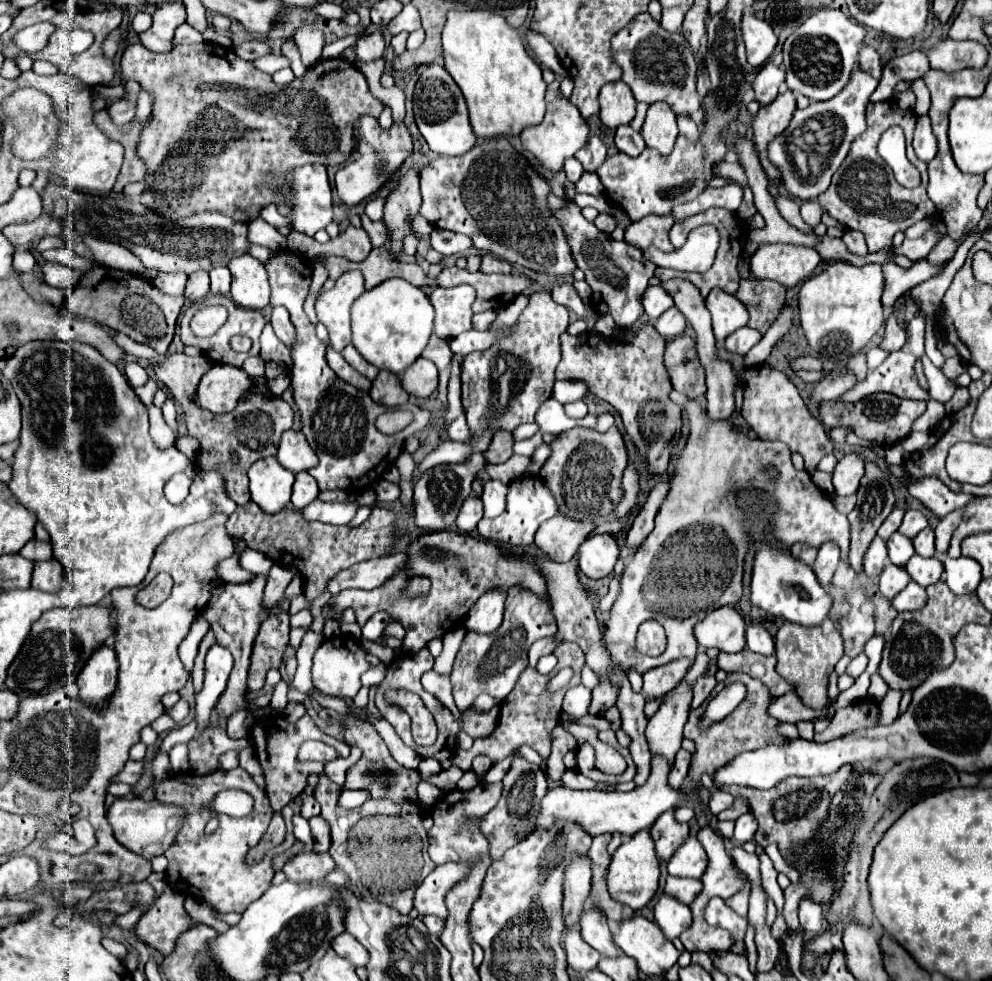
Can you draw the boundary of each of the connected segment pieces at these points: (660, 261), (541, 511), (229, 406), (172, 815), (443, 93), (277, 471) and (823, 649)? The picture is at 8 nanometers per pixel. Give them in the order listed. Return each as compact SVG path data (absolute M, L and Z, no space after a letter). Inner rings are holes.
M702 225L702 227L696 227L688 235L688 241L680 249L664 253L658 247L650 245L642 253L656 267L704 273L714 263L714 257L716 257L716 251L718 251L718 243L720 243L718 229L714 225Z
M524 475L524 477L514 479L508 485L506 499L508 499L508 503L506 503L506 511L502 515L498 515L494 519L480 519L478 533L482 539L508 543L508 545L522 545L522 547L532 545L540 523L558 513L556 499L552 497L552 491L546 487L546 483L540 475Z
M216 363L204 373L198 385L198 405L212 413L232 411L238 399L250 391L250 385L252 383L242 369Z
M120 797L116 799L110 809L108 809L108 821L114 829L114 837L120 845L124 845L126 849L130 849L132 853L142 855L144 859L152 859L156 855L164 855L166 849L174 843L178 831L184 825L186 819L186 811L180 805L172 805L172 803L162 803L158 799L154 801L146 801L142 797Z
M440 63L426 67L416 83L414 91L414 117L416 125L426 139L428 147L438 155L464 155L476 145L476 135L470 125L468 107L460 87Z
M276 457L256 461L250 471L250 495L252 501L268 513L278 513L290 503L294 473L284 469Z
M786 621L776 633L776 659L778 659L776 671L796 685L796 691L800 693L800 699L806 705L812 705L816 709L828 705L828 697L826 697L828 675L834 671L834 665L840 661L842 655L844 655L844 641L838 629L824 633L822 627L818 625L804 627Z

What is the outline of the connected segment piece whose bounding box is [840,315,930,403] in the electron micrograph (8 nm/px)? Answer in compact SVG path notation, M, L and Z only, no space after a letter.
M916 315L912 321L908 321L908 327L906 327L906 345L896 351L896 353L890 353L888 359L876 367L874 371L870 371L866 375L864 381L860 381L860 385L856 385L856 389L850 389L840 401L850 401L850 403L856 403L872 393L878 393L878 391L888 391L888 393L894 393L898 397L904 397L904 399L920 399L920 401L928 401L930 395L928 391L924 391L918 383L918 377L916 377L916 371L914 371L914 363L916 359L920 359L924 355L924 329L926 329L926 319L922 315Z

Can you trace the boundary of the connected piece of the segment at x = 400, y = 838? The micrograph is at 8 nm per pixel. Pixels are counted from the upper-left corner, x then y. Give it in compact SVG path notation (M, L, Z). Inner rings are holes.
M320 775L318 785L314 787L314 797L322 805L322 817L330 823L330 829L332 829L332 845L328 853L332 855L336 867L350 877L350 883L356 887L356 891L364 899L382 901L388 907L394 907L396 911L408 915L410 909L414 907L414 895L416 895L418 883L426 877L426 871L422 871L424 843L414 827L414 823L422 823L420 807L416 803L394 803L390 799L376 799L376 801L366 801L358 809L344 809L338 805L340 793L342 793L342 787L338 787L326 775Z

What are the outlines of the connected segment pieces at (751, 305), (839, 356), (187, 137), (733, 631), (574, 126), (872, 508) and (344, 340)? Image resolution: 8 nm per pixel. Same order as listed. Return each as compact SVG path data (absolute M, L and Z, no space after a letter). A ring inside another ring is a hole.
M742 279L736 297L746 305L750 313L748 327L758 329L762 335L784 307L786 287L768 279Z
M836 261L820 275L808 277L798 293L800 325L812 351L826 363L844 365L848 357L862 351L882 327L882 297L884 273L880 265L850 265Z
M136 43L136 45L128 45L126 51L124 51L124 65L122 65L122 75L124 79L136 79L146 91L150 91L154 95L154 109L152 109L152 117L148 121L148 125L144 127L144 133L140 137L140 145L138 145L138 151L140 151L140 159L144 159L144 163L148 165L148 177L146 177L146 189L148 193L142 195L142 203L148 205L150 209L162 213L162 215L192 215L192 213L198 213L198 211L204 211L204 209L216 209L216 211L222 211L222 213L228 213L232 219L238 219L240 223L248 223L252 221L252 217L258 217L260 209L264 205L270 205L274 203L278 207L278 211L282 215L290 215L290 205L284 197L284 193L280 191L280 185L274 181L274 179L290 179L290 171L292 167L302 167L302 165L308 165L308 163L320 163L320 165L342 165L346 161L346 151L352 151L356 147L356 139L352 135L354 131L354 123L364 117L364 115L370 115L370 117L378 117L384 109L384 103L378 101L370 89L368 89L368 81L366 77L348 61L348 59L342 59L342 57L336 57L336 59L324 59L314 63L312 67L308 67L306 75L302 79L294 79L292 83L280 87L280 85L274 85L272 83L272 77L260 69L256 69L250 61L240 61L232 49L226 49L226 47L220 47L220 45L214 45L214 43L200 43L200 45L176 45L172 53L168 55L160 55L160 53L152 53L148 49L144 49L142 43Z
M718 607L694 625L694 635L700 647L716 647L724 653L738 653L744 649L744 619L734 607Z
M548 89L546 91L546 117L544 117L544 121L536 127L526 127L520 133L520 139L522 139L524 147L530 153L534 153L534 157L538 157L542 161L544 167L548 167L552 171L560 171L564 159L572 157L588 141L588 125L580 117L578 109L560 91Z
M866 461L866 473L864 473L860 489L858 489L858 503L856 503L854 511L848 515L848 521L852 525L852 529L850 529L850 535L852 535L852 539L850 539L850 565L856 573L862 571L864 553L866 553L870 541L876 537L878 527L884 523L884 519L890 515L892 509L894 509L894 491L888 481L888 475L876 463Z
M360 271L344 273L336 285L316 299L318 319L328 327L330 347L342 351L350 343L350 307L364 293Z

